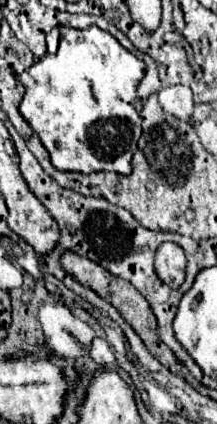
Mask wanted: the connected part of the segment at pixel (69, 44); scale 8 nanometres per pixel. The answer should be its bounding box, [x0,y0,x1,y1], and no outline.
[19,27,145,175]

